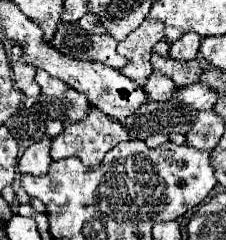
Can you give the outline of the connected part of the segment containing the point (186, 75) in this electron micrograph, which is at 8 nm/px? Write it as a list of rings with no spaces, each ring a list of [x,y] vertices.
[[[152,54],[150,64],[154,70],[172,76],[172,80],[176,80],[176,86],[188,86],[192,82],[198,82],[202,74],[198,60],[174,60],[168,54],[166,56]]]

